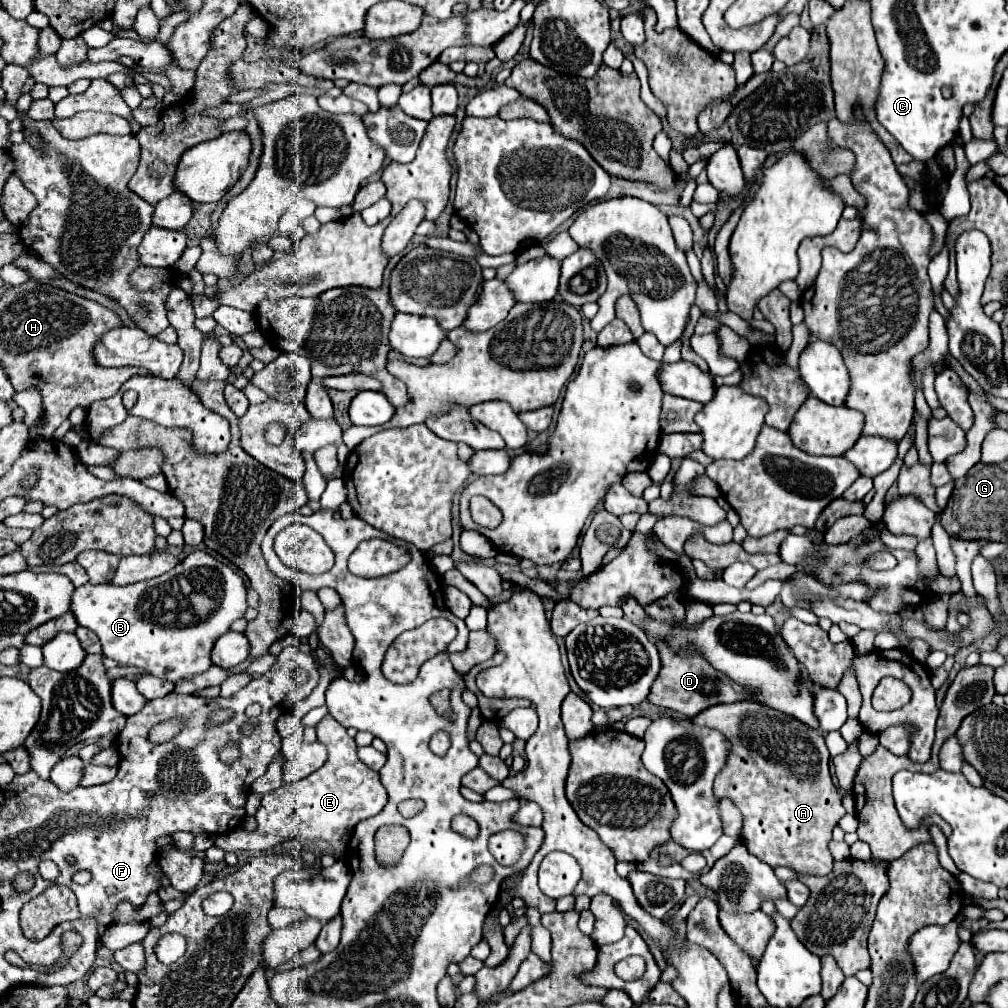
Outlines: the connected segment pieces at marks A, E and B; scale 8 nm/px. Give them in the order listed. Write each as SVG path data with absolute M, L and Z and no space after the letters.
M741 700L733 704L715 704L711 708L701 710L691 720L697 726L715 728L731 742L727 762L723 770L715 778L715 794L717 798L731 798L743 814L743 842L759 860L769 866L787 866L795 872L819 874L825 876L833 868L833 856L827 848L831 840L831 830L843 818L843 794L833 786L829 776L829 750L825 740L809 726L801 726L801 722L793 722L787 714L777 714L777 710L769 710L759 702Z
M325 716L317 724L317 738L325 742L329 750L325 766L321 766L305 780L299 780L295 784L283 784L281 788L265 794L257 810L257 830L248 832L240 829L223 836L215 836L215 844L219 848L223 848L225 852L273 850L275 846L279 846L283 840L289 838L303 838L303 840L321 838L333 846L335 858L343 858L345 852L343 836L347 828L355 826L357 822L369 816L379 814L387 802L387 792L381 786L379 772L371 770L357 758L355 740L333 716Z
M195 550L173 570L151 580L127 586L85 584L81 588L75 588L69 610L73 612L79 626L89 628L99 636L103 644L103 654L107 658L117 660L121 666L145 668L153 676L177 682L193 674L201 674L213 664L211 662L213 642L229 630L231 622L235 622L245 614L247 600L245 600L245 584L237 572L233 572L219 560L211 558L207 552Z

